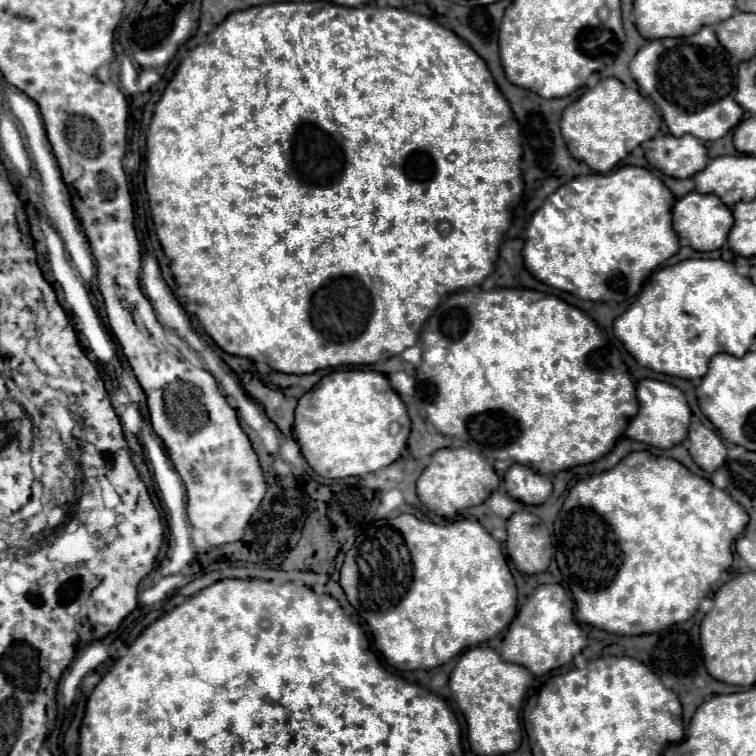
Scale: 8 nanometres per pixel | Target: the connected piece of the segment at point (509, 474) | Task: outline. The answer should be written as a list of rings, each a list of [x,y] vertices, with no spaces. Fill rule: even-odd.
[[[512,465],[504,475],[504,487],[510,497],[526,503],[538,505],[546,501],[552,493],[552,481],[546,475],[532,471],[526,465]]]

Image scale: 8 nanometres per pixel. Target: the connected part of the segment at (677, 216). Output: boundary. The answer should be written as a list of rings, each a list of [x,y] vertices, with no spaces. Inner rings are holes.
[[[688,193],[674,205],[674,231],[690,243],[696,251],[714,251],[726,243],[728,231],[732,229],[732,211],[716,197],[716,195],[702,195],[702,193]]]

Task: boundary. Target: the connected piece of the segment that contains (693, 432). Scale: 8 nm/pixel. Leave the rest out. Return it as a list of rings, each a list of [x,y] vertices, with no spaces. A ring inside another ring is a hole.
[[[692,423],[688,433],[688,451],[694,463],[704,471],[716,471],[726,461],[726,447],[720,437],[702,423]]]

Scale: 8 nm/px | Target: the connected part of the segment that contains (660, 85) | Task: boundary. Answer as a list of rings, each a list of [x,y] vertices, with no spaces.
[[[702,27],[696,35],[690,35],[688,39],[648,41],[630,61],[630,73],[632,73],[634,81],[638,83],[640,91],[658,105],[658,109],[662,111],[662,117],[668,125],[668,131],[674,137],[690,133],[702,141],[714,141],[714,139],[724,137],[728,131],[732,131],[740,123],[740,119],[744,115],[742,107],[734,101],[736,69],[738,69],[738,63],[728,55],[728,51],[724,51],[724,47],[720,47],[720,43],[710,27]]]

